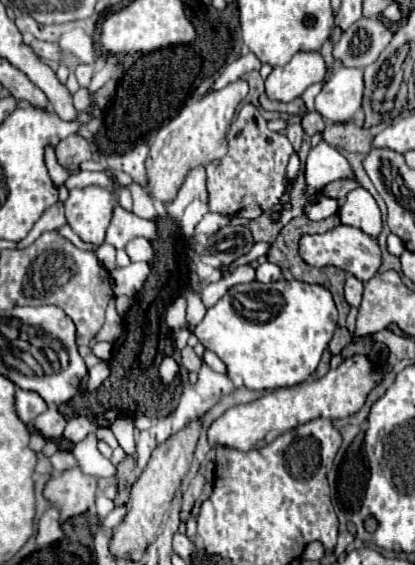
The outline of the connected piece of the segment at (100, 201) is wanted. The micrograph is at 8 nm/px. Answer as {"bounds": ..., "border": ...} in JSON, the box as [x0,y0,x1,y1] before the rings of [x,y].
{"bounds":[64,187,114,247],"border":[[[102,187],[72,189],[68,201],[64,203],[68,225],[84,243],[92,243],[94,247],[104,243],[112,207],[114,197]]]}

